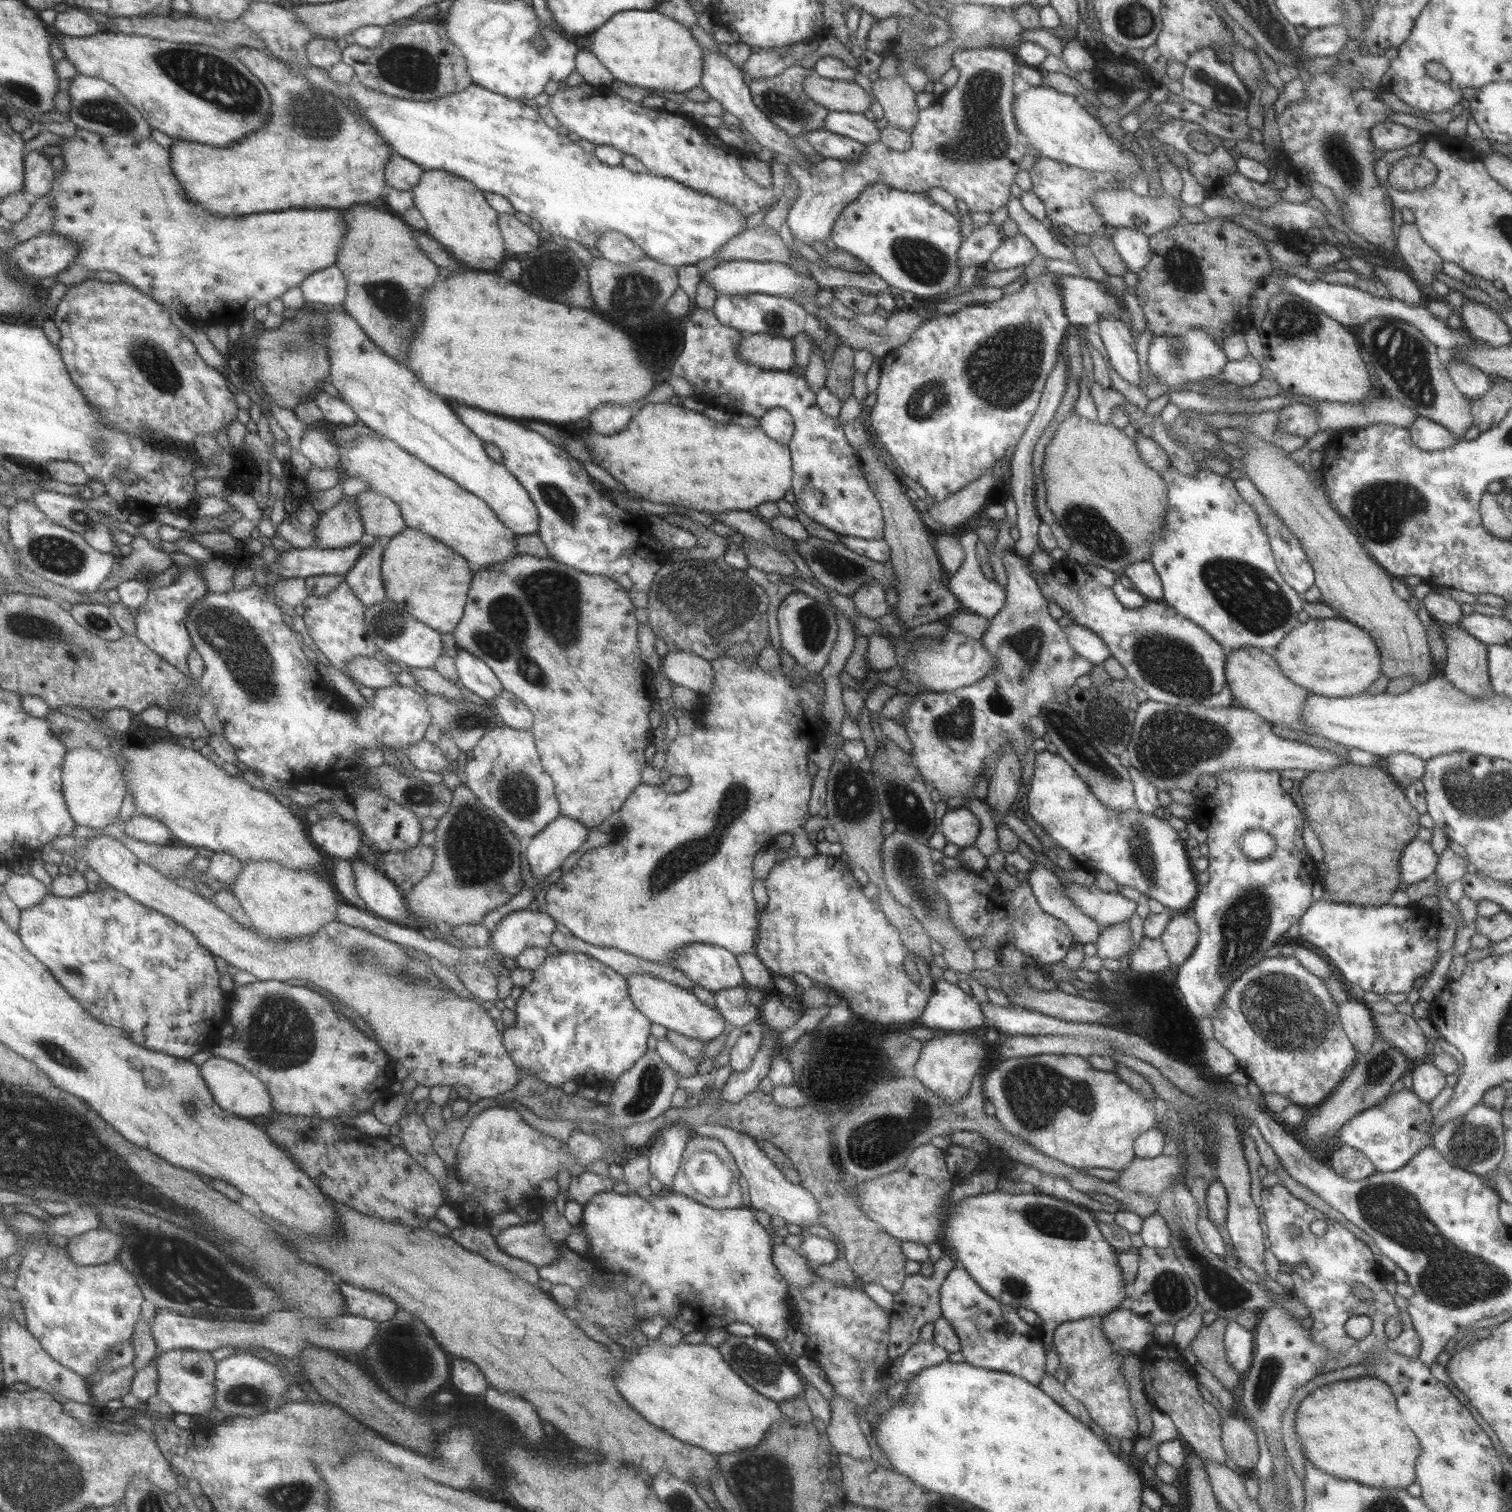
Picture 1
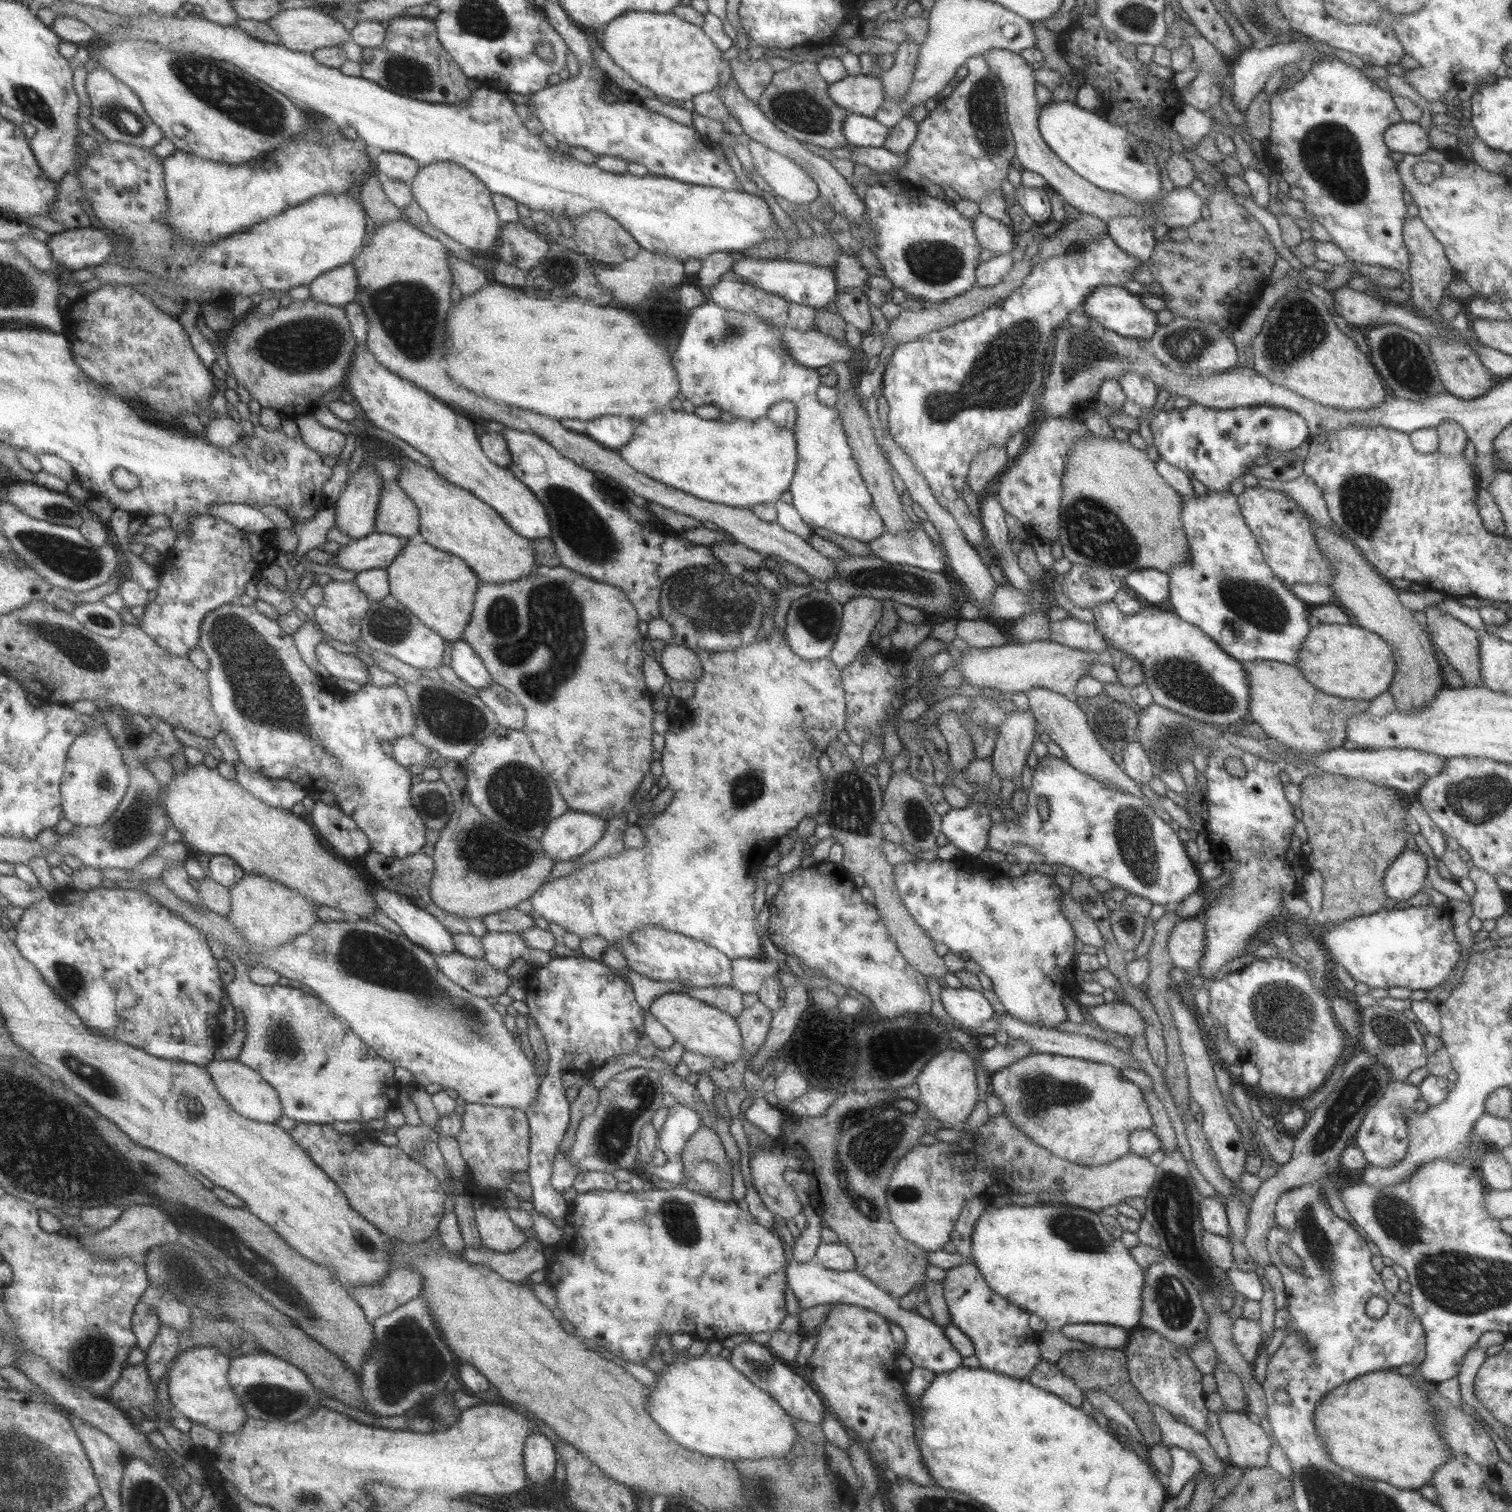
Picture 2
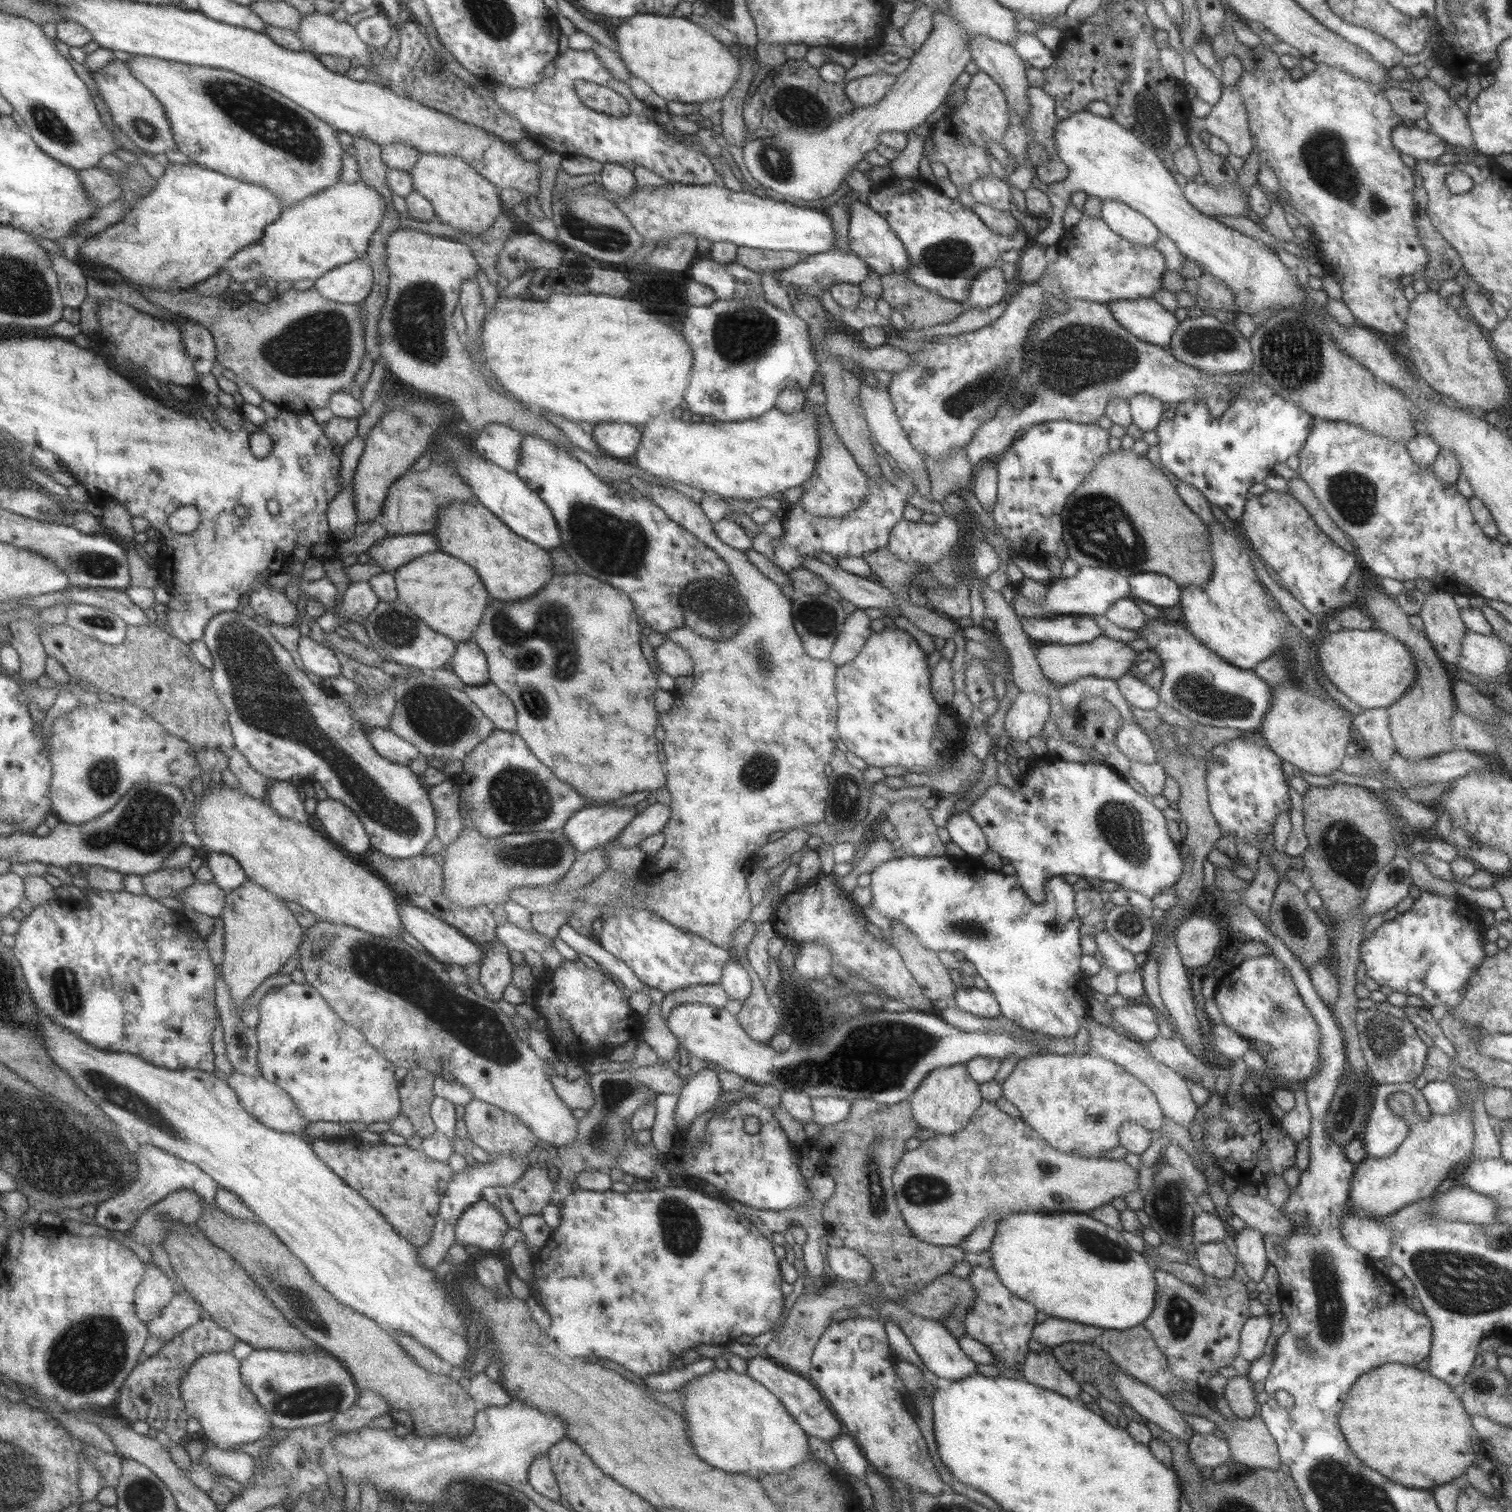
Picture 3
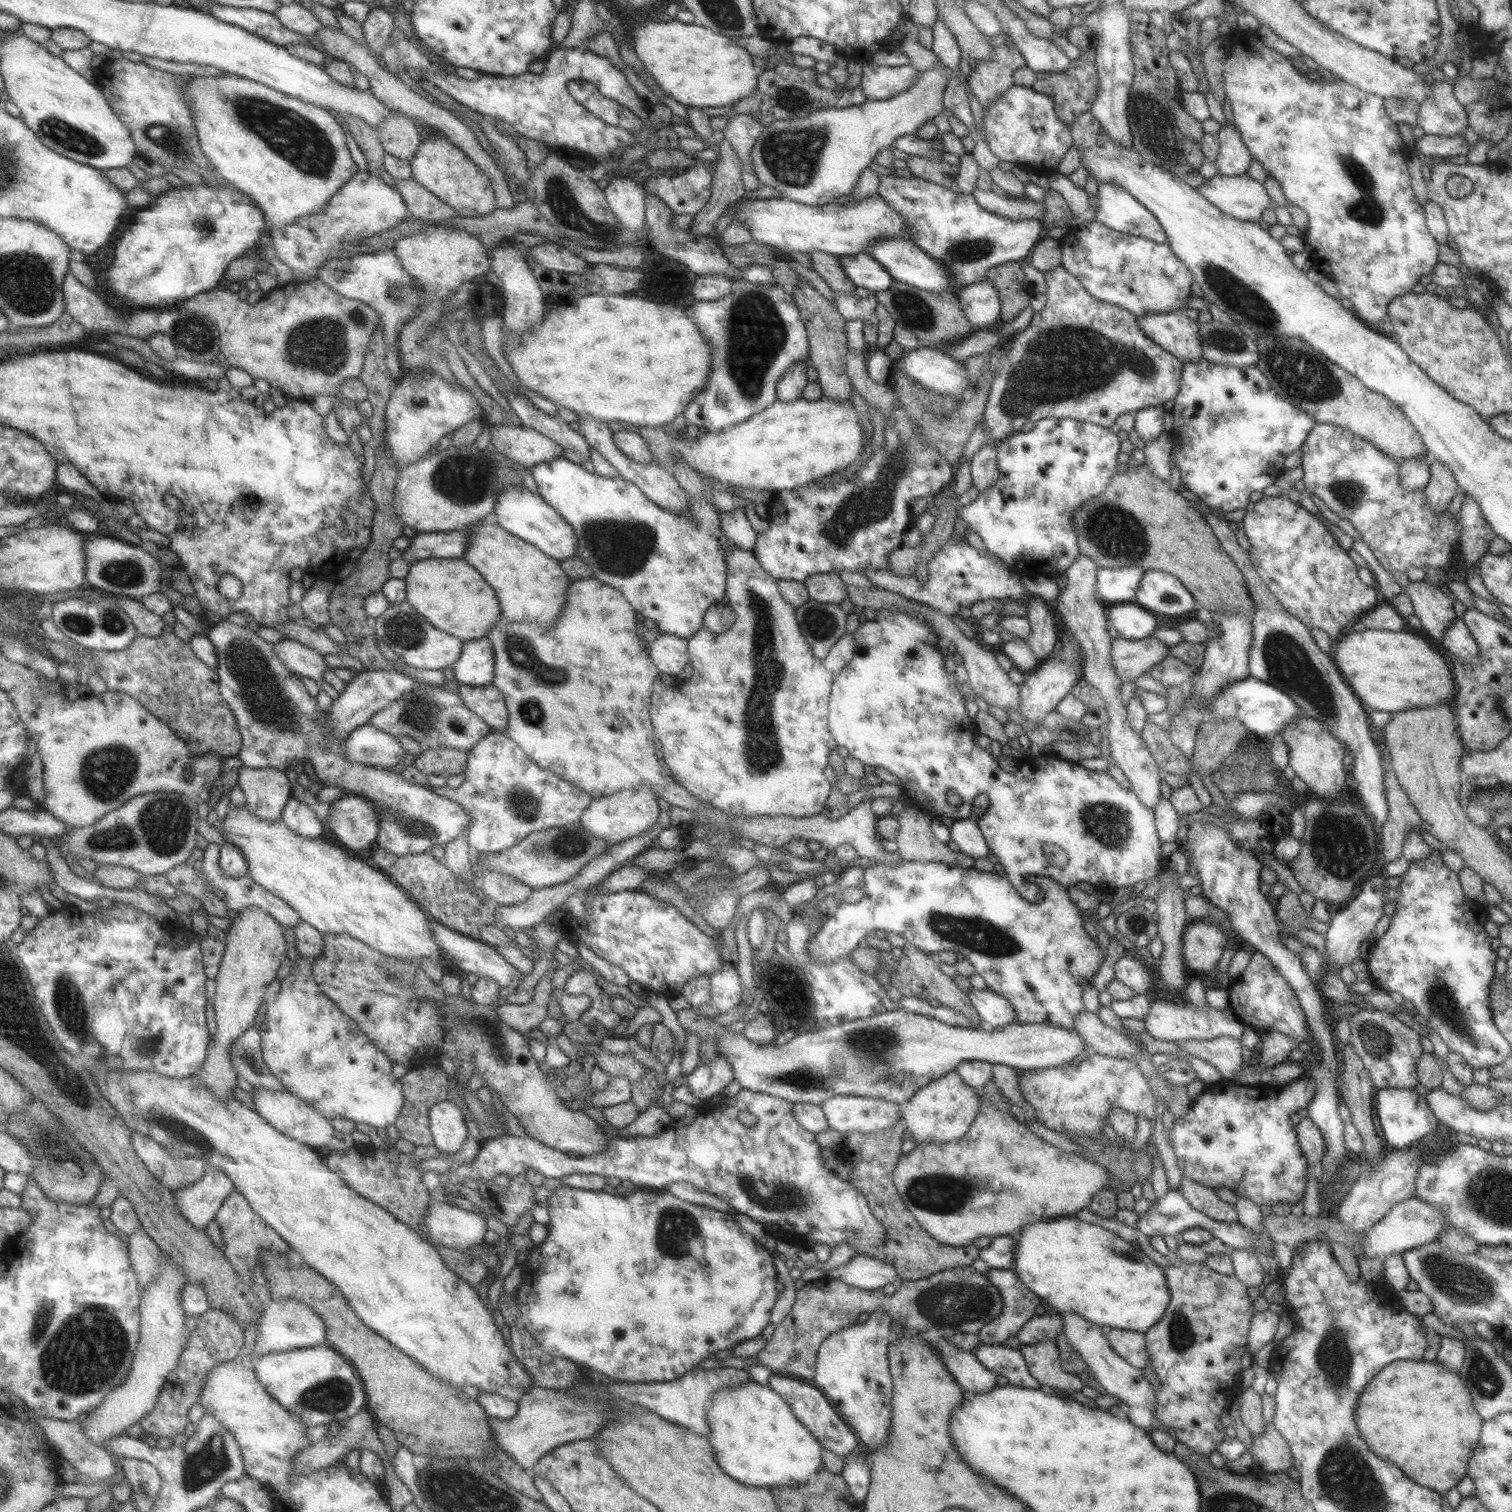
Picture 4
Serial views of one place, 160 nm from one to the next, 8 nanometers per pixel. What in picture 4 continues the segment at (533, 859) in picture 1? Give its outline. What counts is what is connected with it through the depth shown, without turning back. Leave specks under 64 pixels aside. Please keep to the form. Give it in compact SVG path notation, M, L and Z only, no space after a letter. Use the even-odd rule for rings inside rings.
M638 787L622 790L611 796L595 798L581 813L578 823L593 838L600 838L610 844L620 843L648 831L657 823L660 809L657 806L656 797L659 797L656 792L648 788Z

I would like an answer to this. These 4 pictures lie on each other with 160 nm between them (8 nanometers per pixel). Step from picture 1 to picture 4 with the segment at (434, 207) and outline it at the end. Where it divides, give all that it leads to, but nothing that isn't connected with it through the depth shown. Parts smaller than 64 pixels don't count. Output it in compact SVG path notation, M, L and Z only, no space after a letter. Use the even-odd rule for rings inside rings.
M441 132L425 137L411 165L414 178L443 202L461 211L461 216L487 216L497 210L497 195L491 178Z

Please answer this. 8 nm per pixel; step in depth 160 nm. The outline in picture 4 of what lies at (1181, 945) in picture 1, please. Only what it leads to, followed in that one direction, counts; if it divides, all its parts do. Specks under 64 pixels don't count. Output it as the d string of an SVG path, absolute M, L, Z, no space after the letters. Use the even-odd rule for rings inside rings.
M1209 920L1188 921L1182 936L1184 964L1205 974L1215 968L1228 944L1228 937Z

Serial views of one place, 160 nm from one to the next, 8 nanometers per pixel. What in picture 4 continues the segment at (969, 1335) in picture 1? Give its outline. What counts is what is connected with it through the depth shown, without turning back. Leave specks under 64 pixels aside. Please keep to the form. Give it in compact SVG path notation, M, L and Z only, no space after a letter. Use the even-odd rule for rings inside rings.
M988 1268L984 1275L1001 1295L1003 1310L976 1334L981 1344L1001 1345L1007 1338L1015 1337L1021 1326L1035 1315L1040 1298L1025 1288L1011 1269Z

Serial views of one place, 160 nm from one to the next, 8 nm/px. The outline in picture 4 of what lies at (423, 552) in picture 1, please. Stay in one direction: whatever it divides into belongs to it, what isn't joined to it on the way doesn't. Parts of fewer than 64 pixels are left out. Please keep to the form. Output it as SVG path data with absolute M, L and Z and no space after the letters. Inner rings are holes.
M428 558L412 564L407 583L407 601L429 623L468 642L489 636L500 619L497 591L469 561L456 558Z

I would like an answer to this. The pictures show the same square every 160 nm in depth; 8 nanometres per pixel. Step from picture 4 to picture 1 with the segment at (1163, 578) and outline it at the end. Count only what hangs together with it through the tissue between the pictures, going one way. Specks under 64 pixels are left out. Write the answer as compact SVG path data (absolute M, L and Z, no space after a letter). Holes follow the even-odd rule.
M1140 560L1128 564L1121 574L1129 579L1133 589L1146 600L1162 600L1162 585L1149 560Z

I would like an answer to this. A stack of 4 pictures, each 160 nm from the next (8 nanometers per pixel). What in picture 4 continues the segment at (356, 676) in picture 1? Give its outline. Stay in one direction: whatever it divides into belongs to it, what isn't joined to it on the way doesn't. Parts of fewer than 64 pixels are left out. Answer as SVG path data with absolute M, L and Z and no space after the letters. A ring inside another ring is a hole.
M283 638L275 644L275 652L290 671L296 672L301 677L307 676L317 684L323 682L325 673L330 669L325 655L297 642L297 640Z

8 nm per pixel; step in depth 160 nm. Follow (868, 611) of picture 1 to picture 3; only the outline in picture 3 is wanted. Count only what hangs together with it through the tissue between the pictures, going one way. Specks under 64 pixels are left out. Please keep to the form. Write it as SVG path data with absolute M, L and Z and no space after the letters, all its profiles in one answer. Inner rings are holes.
M855 607L855 612L851 612L843 622L841 633L832 645L828 660L833 666L838 667L853 660L861 651L865 640L871 635L869 628L869 616L865 610Z

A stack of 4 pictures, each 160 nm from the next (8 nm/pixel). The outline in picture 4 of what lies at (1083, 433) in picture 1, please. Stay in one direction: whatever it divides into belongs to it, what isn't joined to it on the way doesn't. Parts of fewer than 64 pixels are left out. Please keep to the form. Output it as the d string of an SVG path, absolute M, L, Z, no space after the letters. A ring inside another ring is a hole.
M1116 465L1116 471L1110 476L1103 492L1096 497L1083 501L1072 512L1072 529L1077 537L1079 556L1090 558L1097 567L1121 568L1139 567L1143 571L1155 570L1167 572L1176 577L1181 585L1190 592L1197 608L1209 610L1213 616L1221 612L1235 612L1251 620L1253 603L1244 587L1243 574L1235 567L1230 556L1224 552L1213 534L1211 527L1186 498L1177 489L1171 489L1168 481L1157 478L1149 467Z

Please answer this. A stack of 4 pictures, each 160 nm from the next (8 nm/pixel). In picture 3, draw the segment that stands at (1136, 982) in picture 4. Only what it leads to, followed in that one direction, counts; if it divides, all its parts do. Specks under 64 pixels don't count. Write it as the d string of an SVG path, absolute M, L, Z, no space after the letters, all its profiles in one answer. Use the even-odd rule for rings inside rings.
M1107 931L1093 932L1096 949L1102 955L1104 964L1117 974L1130 971L1139 965L1133 961L1133 953L1125 950Z

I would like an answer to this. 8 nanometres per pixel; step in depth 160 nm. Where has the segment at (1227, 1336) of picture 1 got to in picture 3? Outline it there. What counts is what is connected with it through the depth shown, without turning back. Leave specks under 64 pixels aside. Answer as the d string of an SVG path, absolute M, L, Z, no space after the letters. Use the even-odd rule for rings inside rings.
M1267 1314L1250 1316L1243 1323L1239 1334L1238 1354L1250 1362L1255 1360L1262 1355L1269 1334L1271 1334L1271 1323Z

